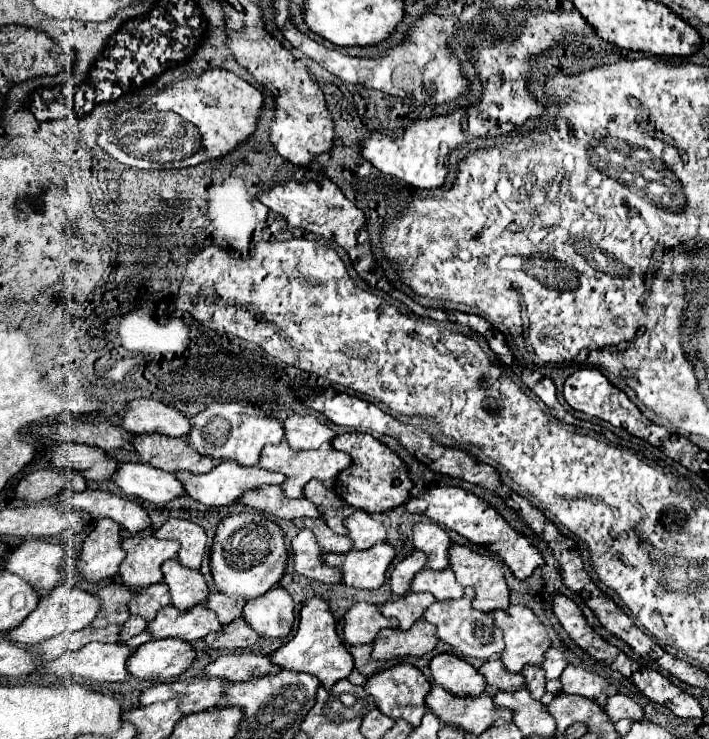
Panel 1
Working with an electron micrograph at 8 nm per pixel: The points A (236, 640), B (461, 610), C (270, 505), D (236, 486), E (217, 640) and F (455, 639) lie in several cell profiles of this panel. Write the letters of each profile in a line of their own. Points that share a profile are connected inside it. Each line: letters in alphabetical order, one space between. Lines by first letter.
A E
B F
C
D

